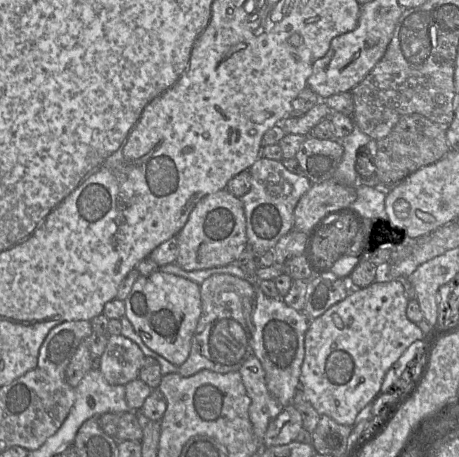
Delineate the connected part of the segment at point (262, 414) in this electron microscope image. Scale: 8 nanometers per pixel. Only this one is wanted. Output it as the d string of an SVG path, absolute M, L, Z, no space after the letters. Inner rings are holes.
M254 354L244 362L239 373L251 399L249 416L254 434L263 441L269 425L285 407L268 390L265 370Z

